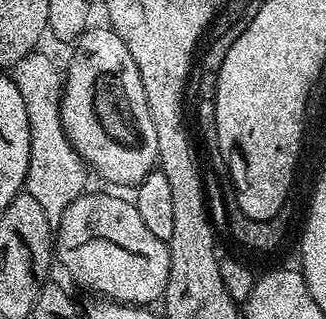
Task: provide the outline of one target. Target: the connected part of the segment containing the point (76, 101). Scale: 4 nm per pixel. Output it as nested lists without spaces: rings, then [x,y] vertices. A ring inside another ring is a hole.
[[[89,27],[81,33],[72,49],[72,61],[68,64],[68,72],[63,77],[63,96],[61,98],[61,120],[74,151],[83,157],[85,165],[96,171],[104,180],[112,184],[141,184],[157,167],[158,134],[154,134],[154,122],[150,119],[150,106],[146,102],[146,90],[142,90],[142,78],[138,74],[138,66],[134,66],[134,58],[130,58],[130,50],[126,50],[126,42],[118,38],[111,27]]]

